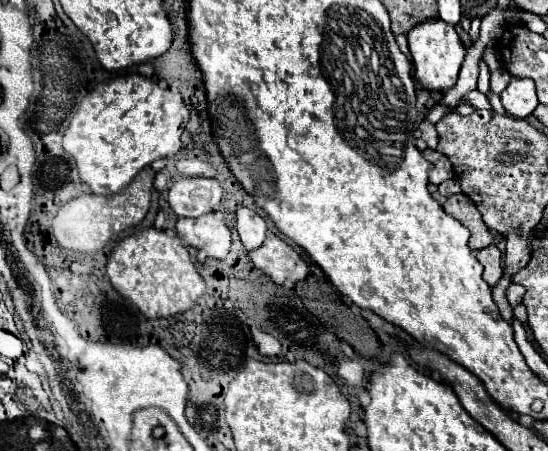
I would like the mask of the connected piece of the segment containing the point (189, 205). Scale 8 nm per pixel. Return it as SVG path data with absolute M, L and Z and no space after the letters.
M180 178L168 192L168 204L176 216L202 216L214 212L224 196L222 186L210 178Z

